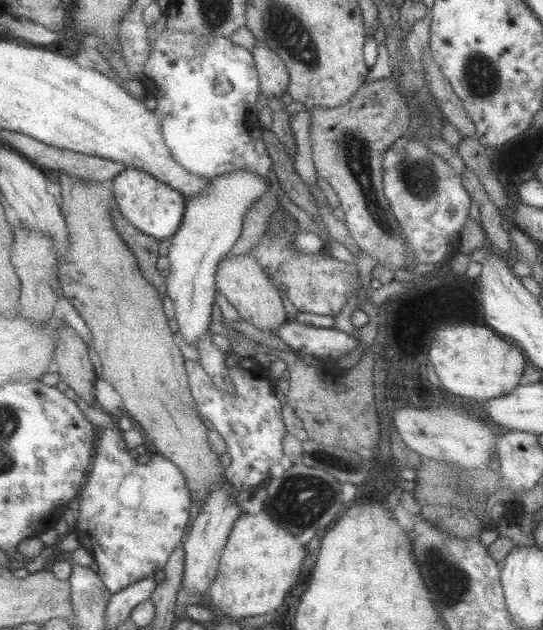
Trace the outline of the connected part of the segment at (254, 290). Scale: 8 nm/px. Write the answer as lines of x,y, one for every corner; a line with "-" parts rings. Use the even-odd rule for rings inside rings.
248,253
224,255
217,264
214,282
216,290
236,309
237,314
256,329
276,334
276,330
289,319
276,286

